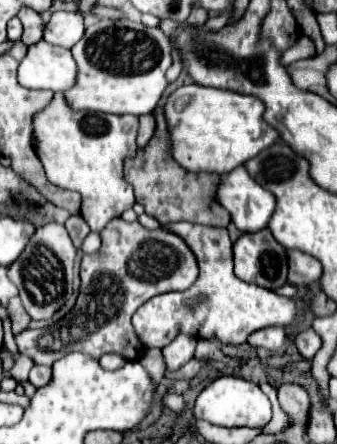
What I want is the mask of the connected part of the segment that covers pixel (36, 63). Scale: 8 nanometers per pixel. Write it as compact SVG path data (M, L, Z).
M38 41L28 47L18 67L18 83L26 89L50 89L62 93L76 81L76 63L70 49Z

